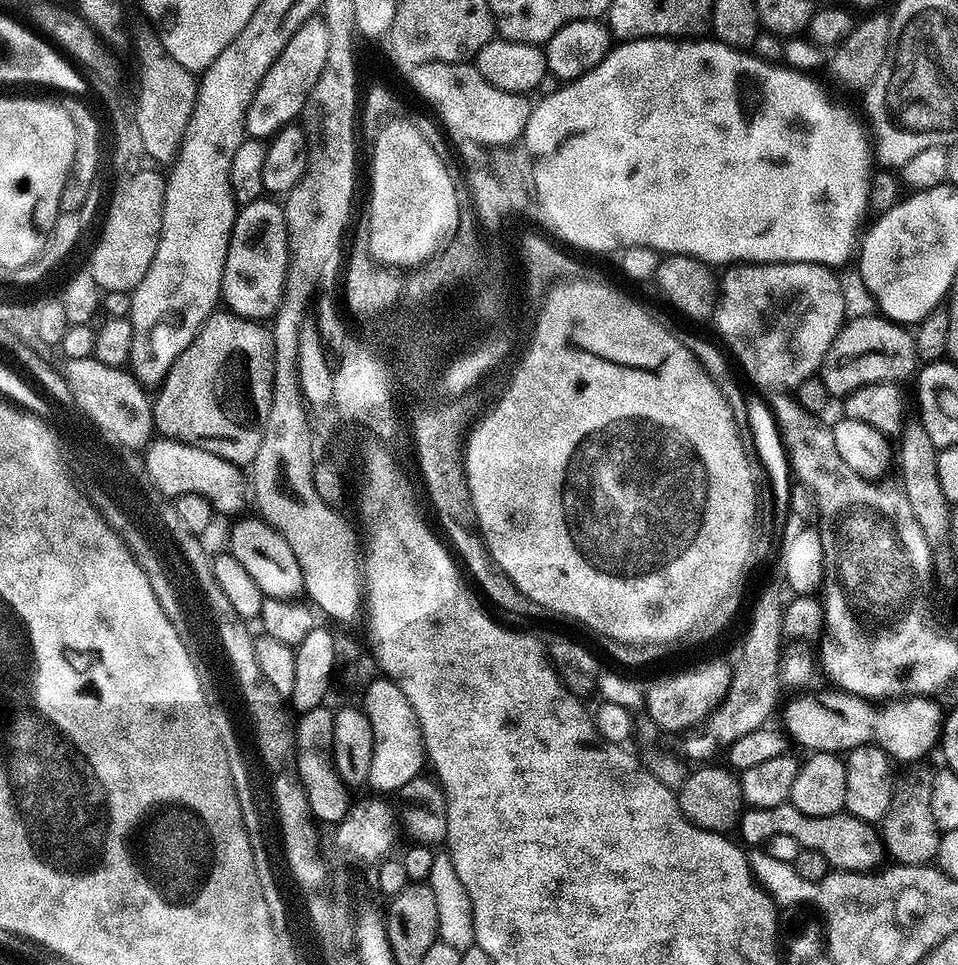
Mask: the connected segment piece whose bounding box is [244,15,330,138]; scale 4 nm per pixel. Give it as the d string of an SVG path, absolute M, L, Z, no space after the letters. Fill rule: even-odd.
M319 15L311 16L305 24L298 26L294 38L286 42L286 50L278 54L250 102L244 119L249 137L272 138L281 128L288 127L297 119L296 115L309 103L312 87L322 74L322 66L326 66L326 54L329 50L330 30L326 30L323 18Z

